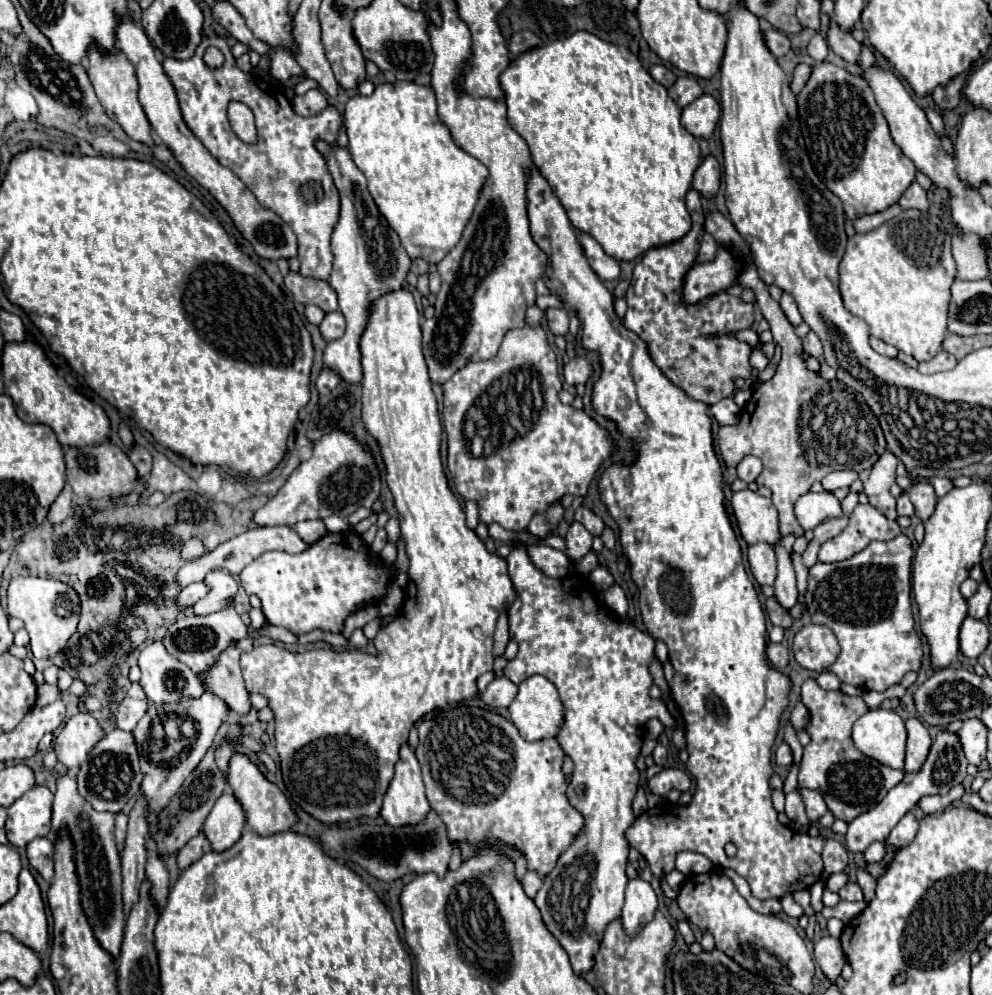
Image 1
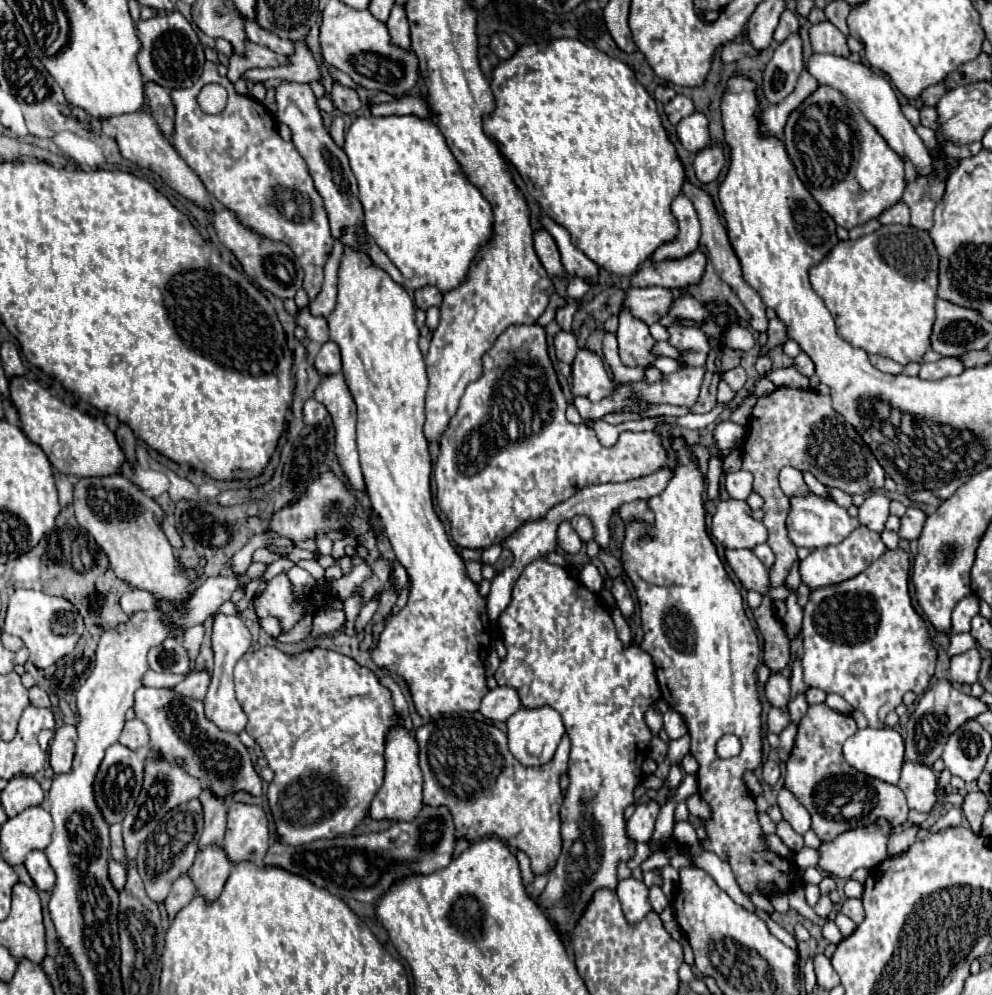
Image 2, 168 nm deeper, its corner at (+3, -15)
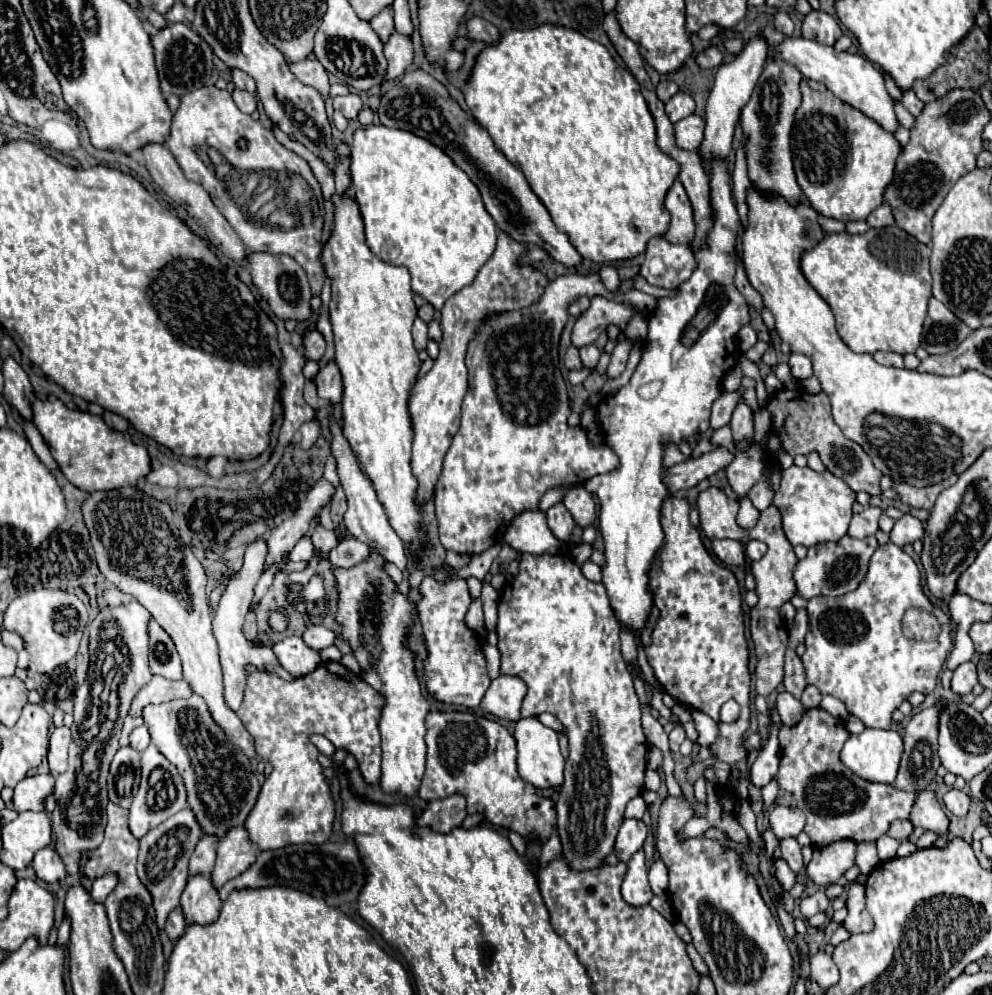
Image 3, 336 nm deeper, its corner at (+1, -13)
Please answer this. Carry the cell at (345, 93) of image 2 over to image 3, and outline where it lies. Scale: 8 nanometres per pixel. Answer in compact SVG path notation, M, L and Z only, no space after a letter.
M348 93L344 97L334 97L334 109L338 109L346 119L356 119L358 111L362 109L362 101L358 93Z

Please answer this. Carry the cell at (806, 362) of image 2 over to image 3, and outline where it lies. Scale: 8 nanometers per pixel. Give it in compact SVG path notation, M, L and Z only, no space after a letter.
M792 353L788 365L790 365L790 369L792 369L792 375L794 375L798 381L808 379L808 377L812 375L812 361L810 361L806 355Z

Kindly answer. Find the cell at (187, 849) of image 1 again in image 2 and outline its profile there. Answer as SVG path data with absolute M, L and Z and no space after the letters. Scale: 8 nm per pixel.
M182 875L174 885L172 885L172 891L170 895L166 897L164 905L166 905L166 911L168 911L168 919L172 921L174 915L186 907L186 903L190 903L190 899L194 899L196 895L196 887L192 883L192 879L188 875Z

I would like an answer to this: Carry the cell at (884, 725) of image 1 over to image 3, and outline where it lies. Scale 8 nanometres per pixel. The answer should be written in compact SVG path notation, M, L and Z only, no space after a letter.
M864 729L860 735L850 735L844 743L840 759L846 767L850 767L858 777L876 783L894 783L898 765L902 757L902 737L898 731L892 729Z

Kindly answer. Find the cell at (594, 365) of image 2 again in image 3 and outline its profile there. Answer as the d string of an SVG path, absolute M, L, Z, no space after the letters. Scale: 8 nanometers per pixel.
M586 345L580 349L580 357L582 357L582 365L586 369L596 369L598 359L600 359L600 351L596 349L596 345Z

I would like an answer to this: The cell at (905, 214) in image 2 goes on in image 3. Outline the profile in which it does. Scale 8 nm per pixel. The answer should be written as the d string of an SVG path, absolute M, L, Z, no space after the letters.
M882 203L876 211L872 211L866 219L866 223L870 227L888 227L888 225L894 225L896 219L894 219L894 211L888 203Z

